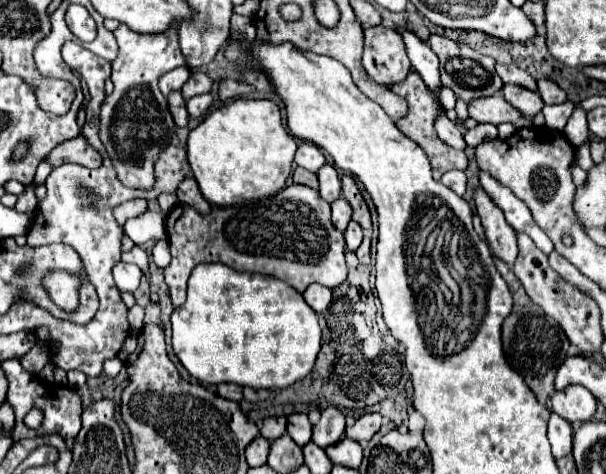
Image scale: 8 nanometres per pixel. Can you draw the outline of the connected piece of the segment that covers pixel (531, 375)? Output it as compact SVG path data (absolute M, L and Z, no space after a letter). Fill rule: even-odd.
M496 258L496 268L502 274L502 278L508 282L508 288L510 288L512 298L514 298L514 308L512 308L510 316L504 320L504 324L502 324L504 354L508 358L510 368L516 370L518 374L522 374L524 382L530 386L536 400L540 404L548 406L548 398L554 392L554 374L556 374L558 366L564 362L564 358L568 354L568 348L570 348L570 342L568 342L564 330L560 328L560 324L556 320L552 320L550 316L546 316L544 310L528 298L528 294L524 292L520 280L498 258Z

